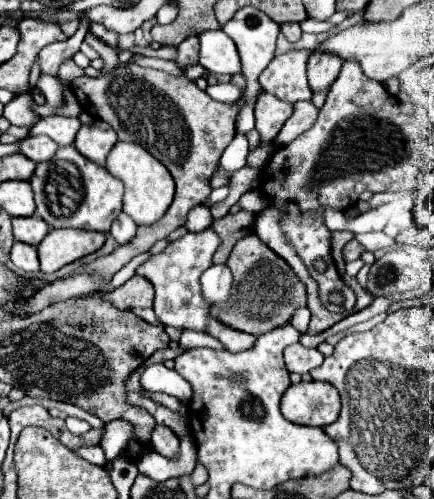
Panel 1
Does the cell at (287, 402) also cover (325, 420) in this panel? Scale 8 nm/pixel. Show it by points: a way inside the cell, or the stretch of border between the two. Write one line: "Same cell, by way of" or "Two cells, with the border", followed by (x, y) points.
Same cell, by way of (310, 401)

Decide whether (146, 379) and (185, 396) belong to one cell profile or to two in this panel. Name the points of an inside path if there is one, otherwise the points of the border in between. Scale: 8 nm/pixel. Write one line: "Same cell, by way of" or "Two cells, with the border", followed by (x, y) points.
Same cell, by way of (165, 380)

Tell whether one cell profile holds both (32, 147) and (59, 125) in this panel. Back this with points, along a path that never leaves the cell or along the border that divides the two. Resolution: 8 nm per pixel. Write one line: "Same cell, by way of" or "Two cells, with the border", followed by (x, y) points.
Two cells, with the border (28, 136), (49, 136), (49, 138), (57, 142), (57, 144), (59, 144), (60, 147)

